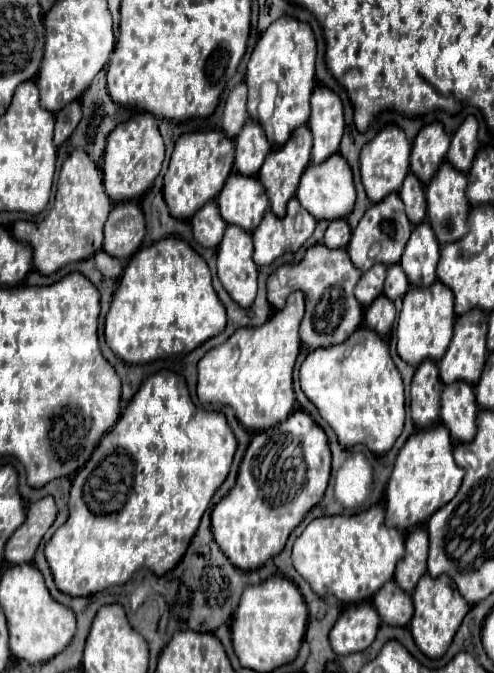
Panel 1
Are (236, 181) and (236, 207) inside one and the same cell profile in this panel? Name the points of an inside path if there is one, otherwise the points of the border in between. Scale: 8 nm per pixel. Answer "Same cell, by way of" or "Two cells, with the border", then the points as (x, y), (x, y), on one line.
Same cell, by way of (234, 207)

